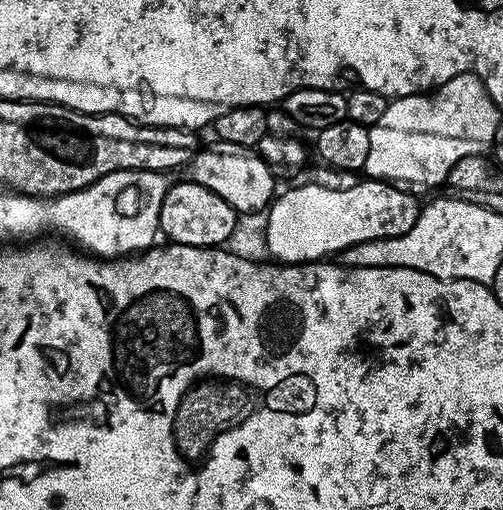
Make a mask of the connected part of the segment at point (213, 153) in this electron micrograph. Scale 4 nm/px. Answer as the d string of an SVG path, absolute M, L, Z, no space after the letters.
M219 141L213 144L213 147L205 146L196 152L196 158L190 164L191 182L206 185L206 189L226 200L239 214L244 215L264 208L274 193L276 180L260 155L247 147Z

